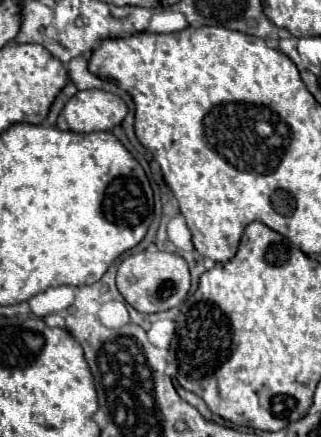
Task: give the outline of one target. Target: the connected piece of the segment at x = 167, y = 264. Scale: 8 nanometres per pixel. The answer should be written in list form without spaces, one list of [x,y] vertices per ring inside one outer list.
[[[143,250],[127,256],[119,264],[117,272],[117,288],[121,296],[139,312],[151,314],[177,306],[189,292],[189,268],[187,262],[179,254],[159,252],[159,250]]]

